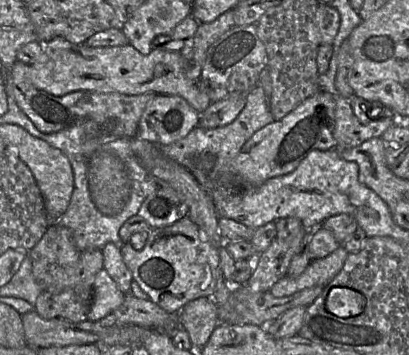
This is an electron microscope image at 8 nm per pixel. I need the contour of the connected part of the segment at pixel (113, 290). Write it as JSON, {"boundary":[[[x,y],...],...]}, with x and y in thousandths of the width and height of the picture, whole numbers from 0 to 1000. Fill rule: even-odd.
{"boundary":[[[257,755],[244,761],[232,780],[227,851],[213,904],[240,907],[264,885],[276,882],[306,839],[308,828],[293,820]]]}

